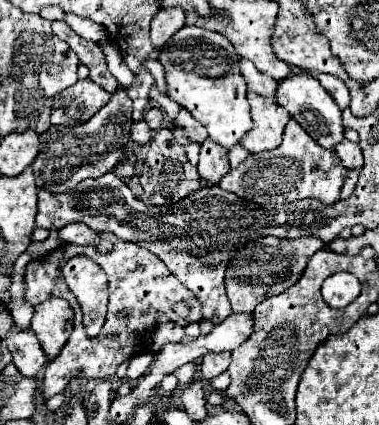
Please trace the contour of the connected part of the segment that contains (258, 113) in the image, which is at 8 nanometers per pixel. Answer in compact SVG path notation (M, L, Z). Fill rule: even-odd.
M248 93L248 103L252 109L252 121L254 127L244 135L244 141L240 141L250 153L262 153L268 149L276 149L282 141L284 125L288 123L290 115L284 111L284 107L276 105L272 99L260 97L256 93Z

